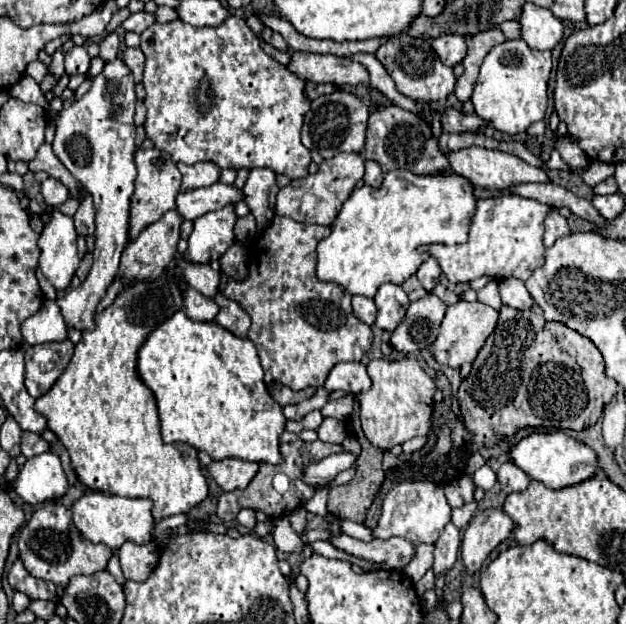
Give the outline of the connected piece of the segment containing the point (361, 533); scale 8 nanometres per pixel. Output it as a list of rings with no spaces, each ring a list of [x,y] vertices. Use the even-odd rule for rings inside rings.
[[[347,519],[341,521],[341,529],[343,529],[347,535],[357,537],[359,541],[371,541],[371,539],[373,539],[371,529],[367,529],[365,525],[359,525],[359,523],[353,523],[353,521],[347,521]]]

